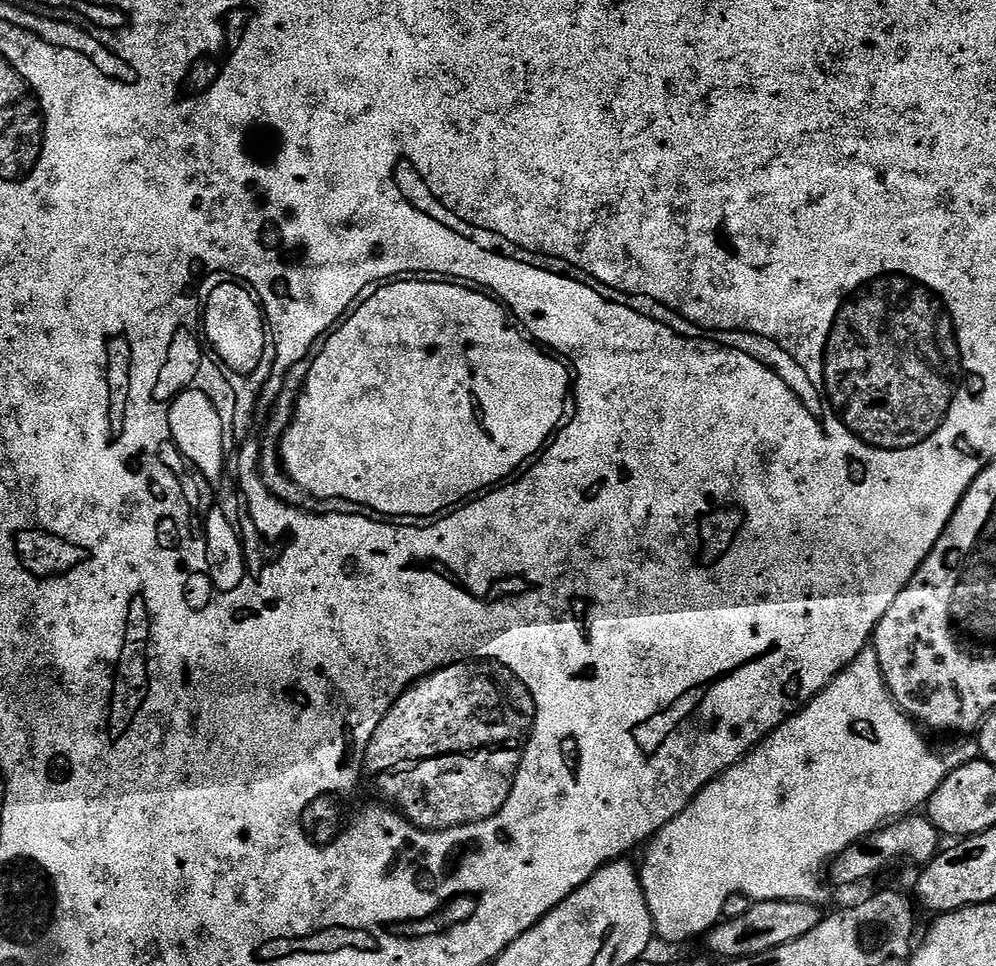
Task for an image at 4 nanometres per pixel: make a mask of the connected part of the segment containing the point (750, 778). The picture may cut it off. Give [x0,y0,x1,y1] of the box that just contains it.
[639,646,980,944]

